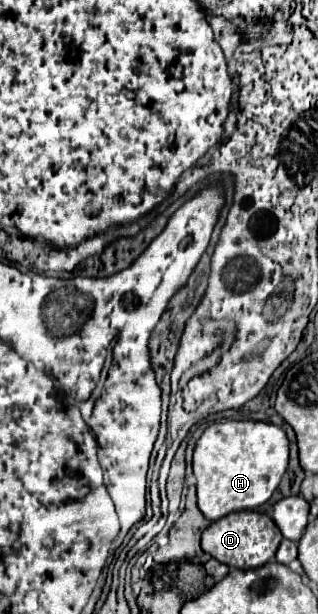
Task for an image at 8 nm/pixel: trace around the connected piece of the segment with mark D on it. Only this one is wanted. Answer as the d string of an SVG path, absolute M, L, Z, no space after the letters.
M235 511L217 521L213 521L201 535L201 547L211 557L217 557L221 563L237 569L257 569L271 561L277 553L283 535L275 521L259 511Z

